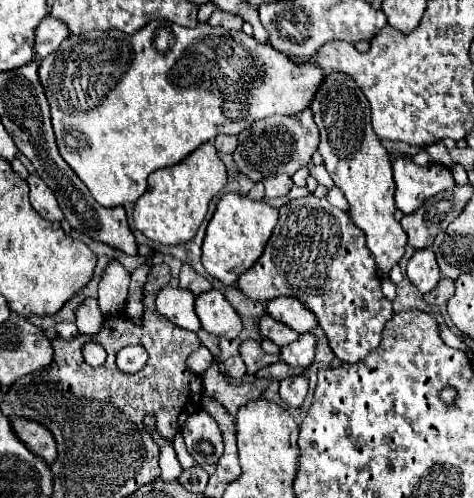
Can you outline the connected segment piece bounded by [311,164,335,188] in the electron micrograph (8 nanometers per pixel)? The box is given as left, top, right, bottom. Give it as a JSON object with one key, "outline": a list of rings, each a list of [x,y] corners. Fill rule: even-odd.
{"outline":[[[321,164],[321,166],[311,166],[311,176],[313,176],[319,184],[323,184],[325,188],[335,186],[335,184],[333,184],[333,180],[331,180],[331,176],[329,176],[329,172],[325,170],[325,166],[323,166],[323,164]]]}

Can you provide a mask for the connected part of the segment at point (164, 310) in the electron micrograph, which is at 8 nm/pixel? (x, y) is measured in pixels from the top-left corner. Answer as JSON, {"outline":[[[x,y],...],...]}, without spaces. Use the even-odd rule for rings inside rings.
{"outline":[[[167,286],[157,294],[157,312],[183,330],[199,332],[201,322],[193,310],[193,302],[195,296],[189,290]]]}

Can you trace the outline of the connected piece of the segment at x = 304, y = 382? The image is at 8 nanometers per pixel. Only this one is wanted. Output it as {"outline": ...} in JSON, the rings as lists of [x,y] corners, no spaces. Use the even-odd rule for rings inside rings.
{"outline":[[[289,376],[289,378],[281,380],[279,396],[287,406],[299,408],[305,402],[307,390],[309,390],[309,380],[305,376]]]}

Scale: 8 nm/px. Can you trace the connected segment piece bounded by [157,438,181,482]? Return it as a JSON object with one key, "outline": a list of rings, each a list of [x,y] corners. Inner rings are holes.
{"outline":[[[163,438],[157,440],[163,448],[161,448],[161,480],[169,482],[169,480],[175,480],[179,474],[181,474],[181,466],[177,462],[177,456],[175,456],[175,450],[171,444],[167,444]]]}

